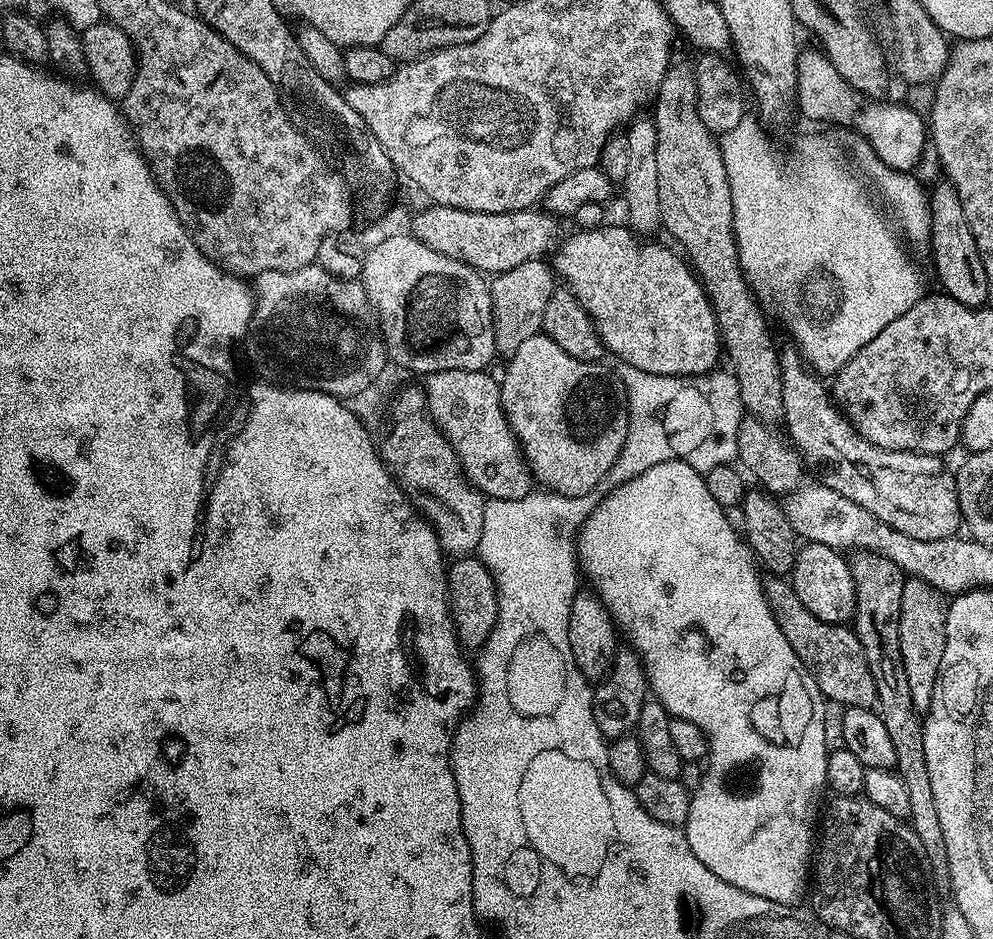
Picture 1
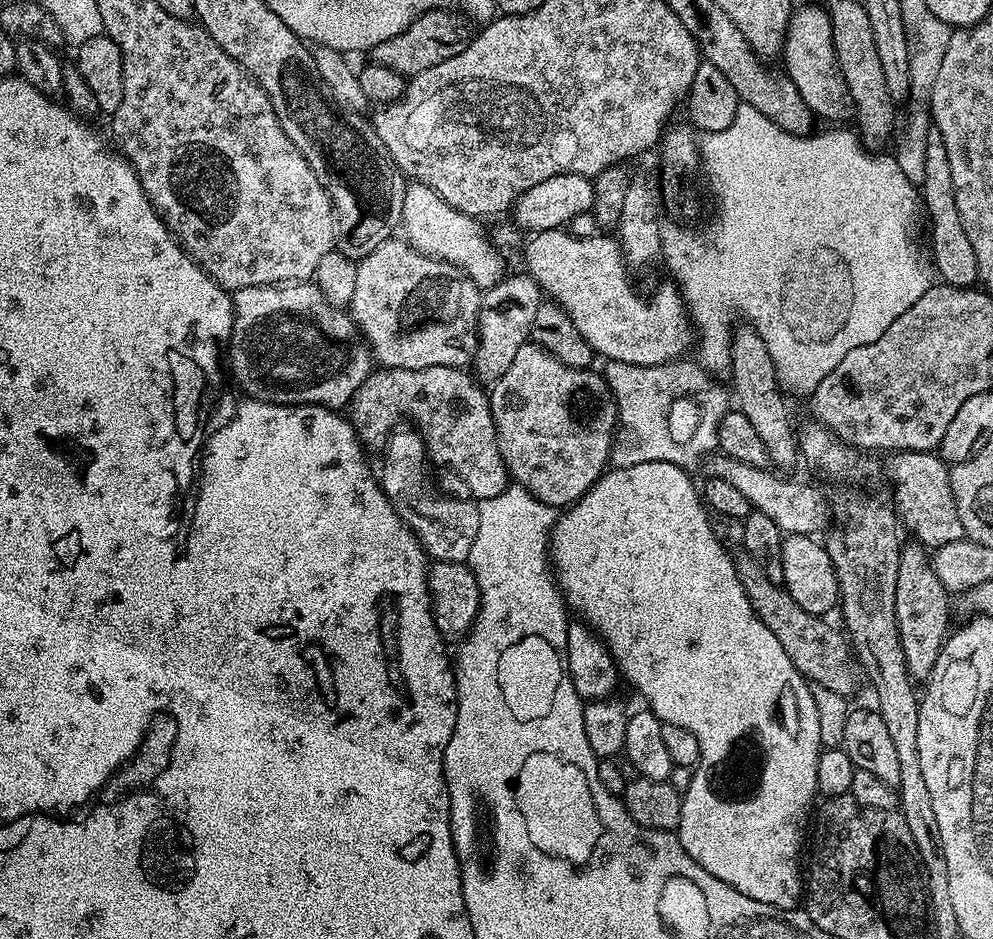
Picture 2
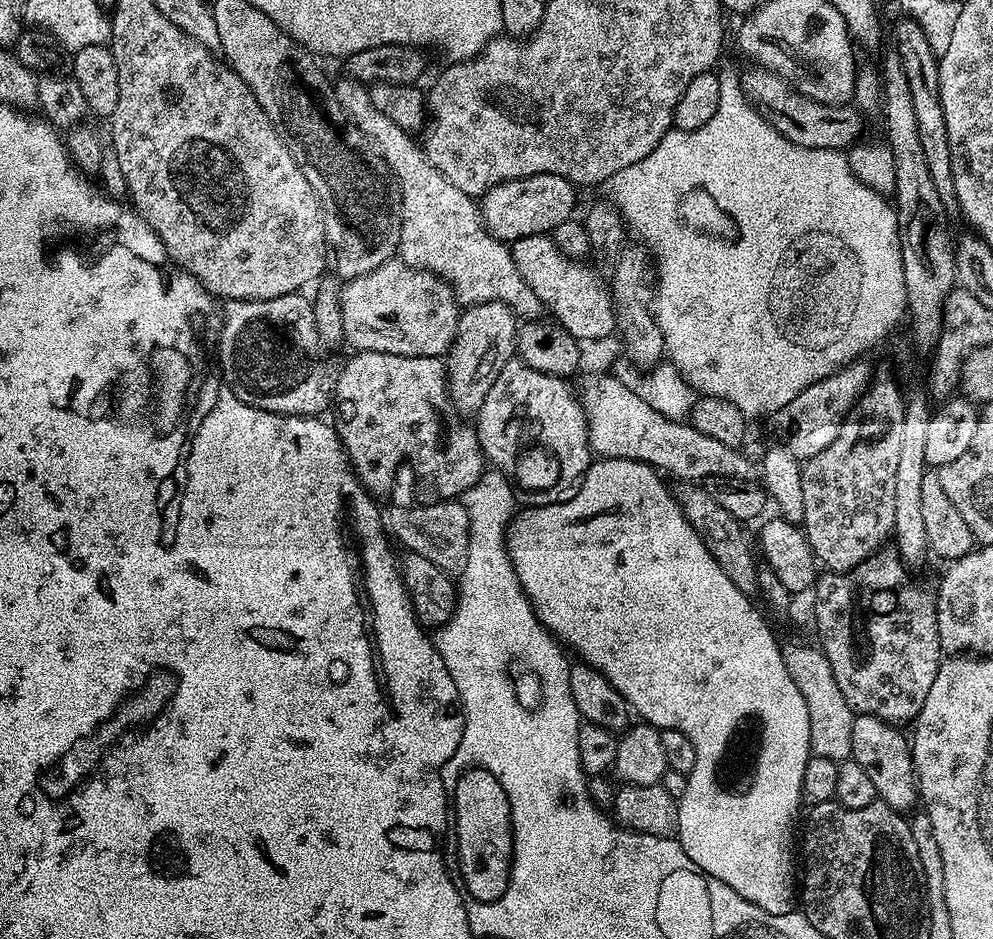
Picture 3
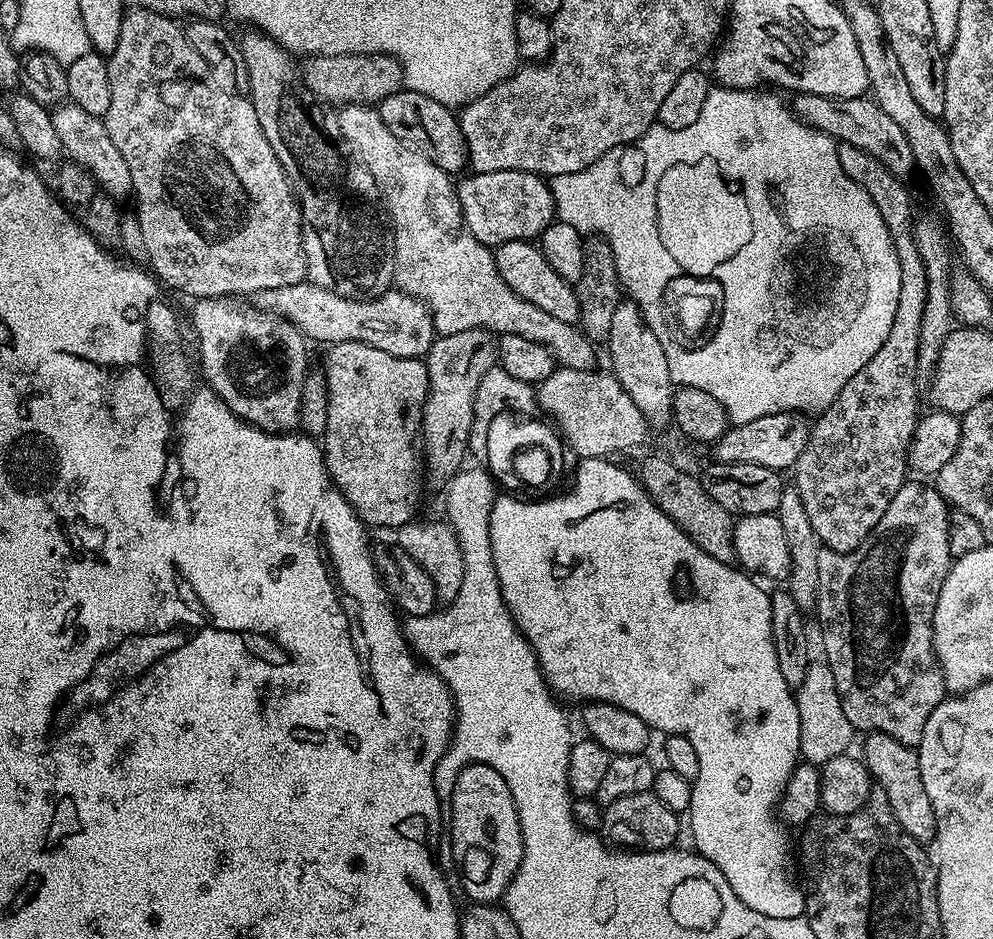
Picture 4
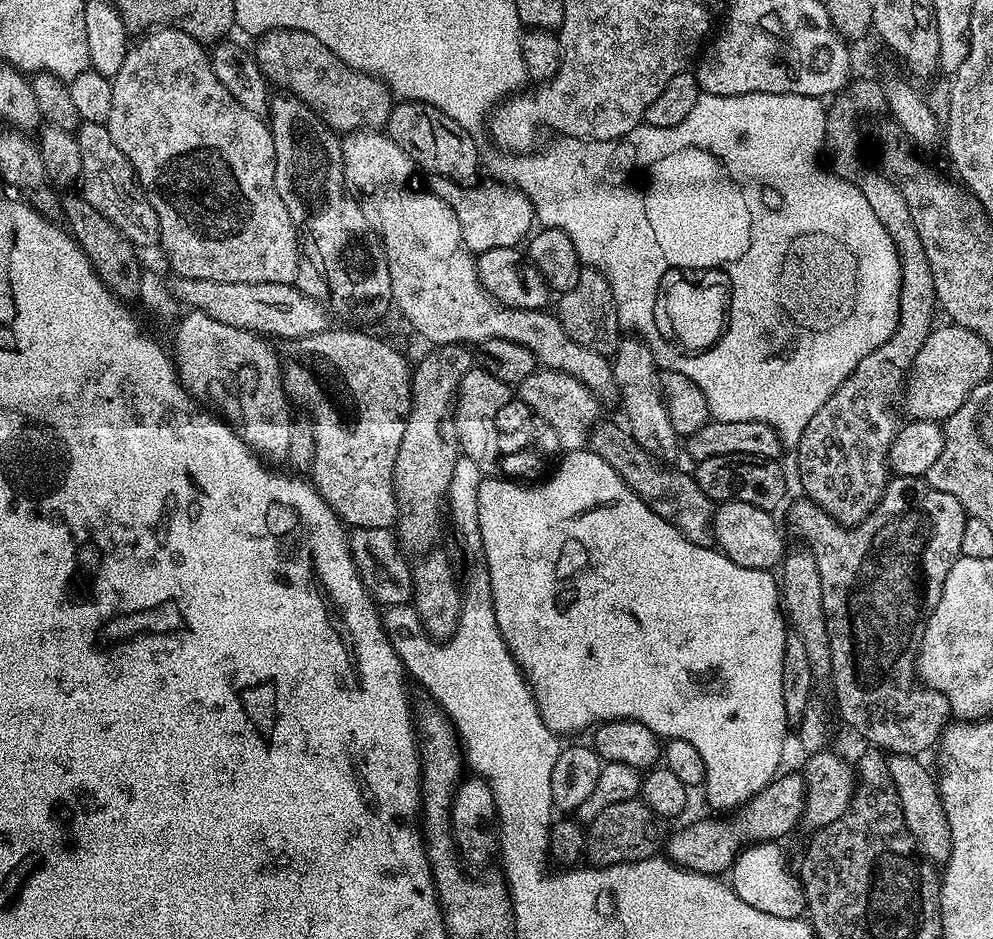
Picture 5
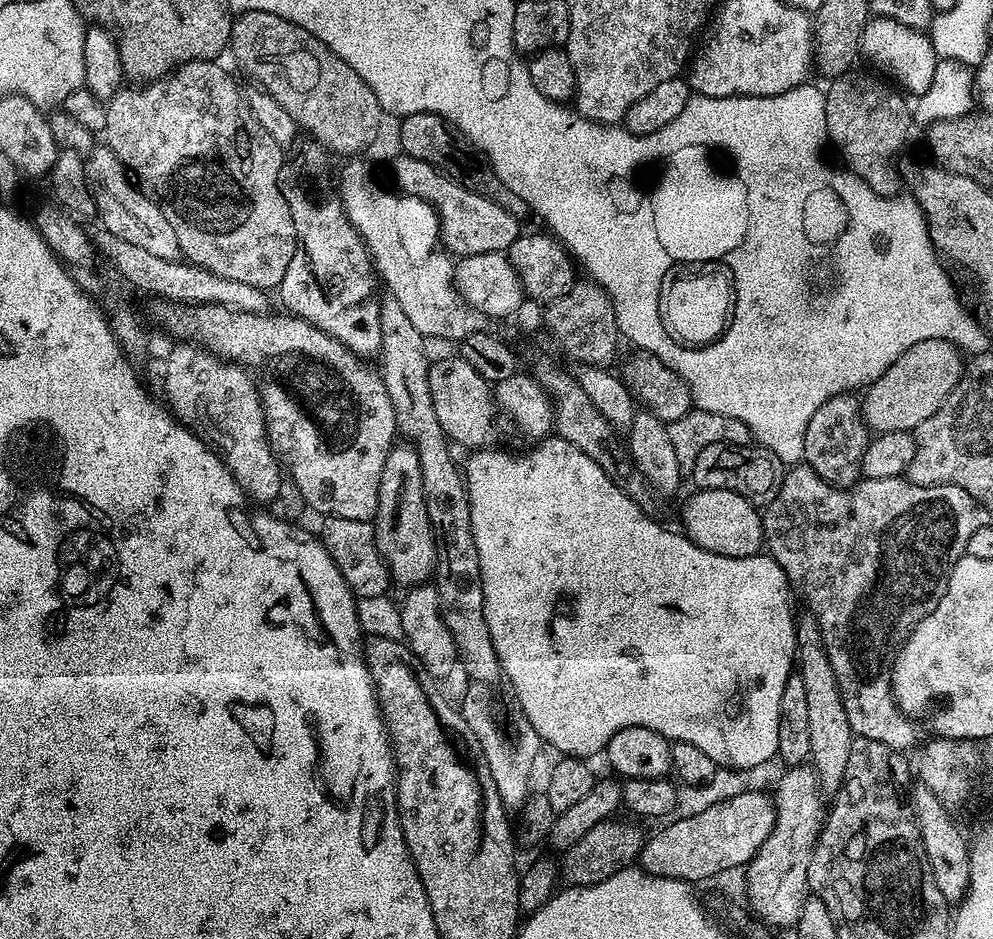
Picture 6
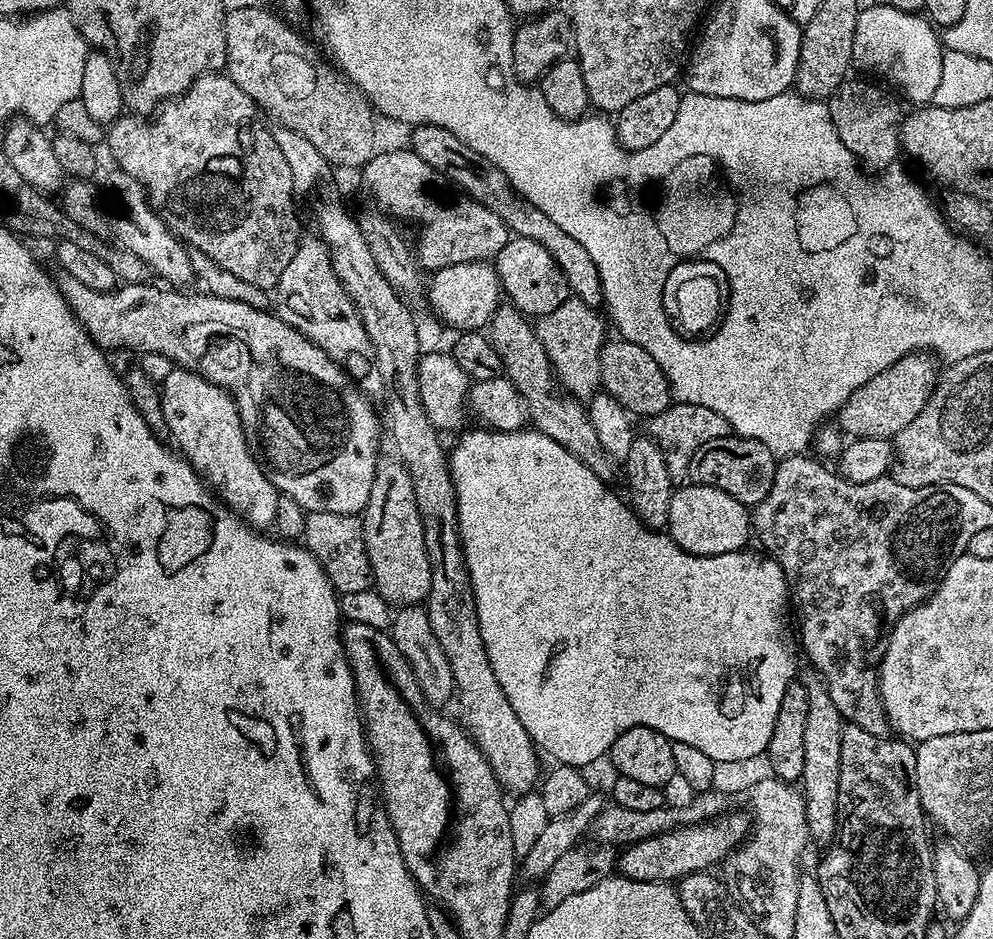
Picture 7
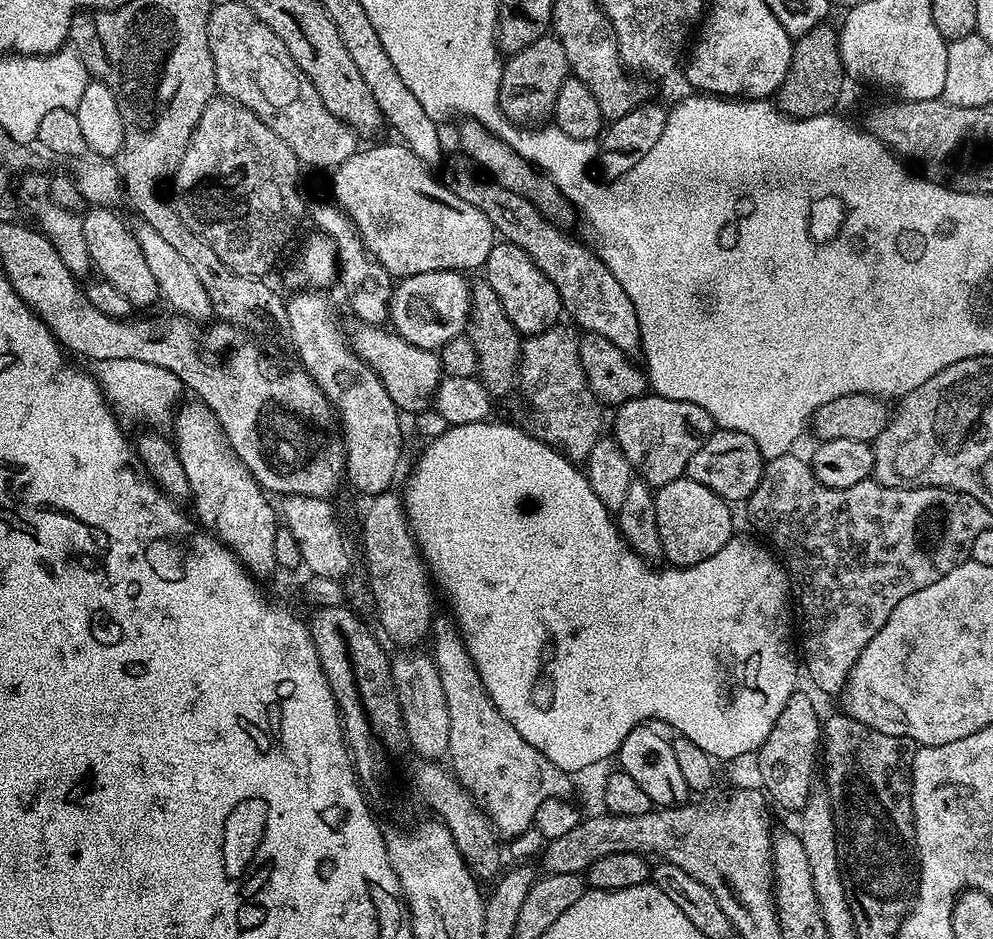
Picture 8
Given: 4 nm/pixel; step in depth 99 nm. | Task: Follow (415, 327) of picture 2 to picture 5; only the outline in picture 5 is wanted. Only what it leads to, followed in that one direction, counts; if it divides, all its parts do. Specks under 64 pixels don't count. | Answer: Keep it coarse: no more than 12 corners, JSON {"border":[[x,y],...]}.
{"border":[[179,279],[175,297],[287,342],[329,327],[295,283]]}

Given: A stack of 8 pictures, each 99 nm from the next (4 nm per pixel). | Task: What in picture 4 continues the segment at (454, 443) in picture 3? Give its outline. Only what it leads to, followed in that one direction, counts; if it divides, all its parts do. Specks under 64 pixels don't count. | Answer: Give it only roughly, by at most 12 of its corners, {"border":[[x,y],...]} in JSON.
{"border":[[327,349],[324,465],[369,529],[413,523],[428,365]]}

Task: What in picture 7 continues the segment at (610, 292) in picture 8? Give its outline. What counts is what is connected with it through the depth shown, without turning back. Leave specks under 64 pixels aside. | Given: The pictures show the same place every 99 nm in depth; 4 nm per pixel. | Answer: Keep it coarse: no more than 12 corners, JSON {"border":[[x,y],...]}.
{"border":[[442,126],[411,129],[412,152],[453,189],[542,242],[569,293],[604,304],[598,266],[506,174]]}

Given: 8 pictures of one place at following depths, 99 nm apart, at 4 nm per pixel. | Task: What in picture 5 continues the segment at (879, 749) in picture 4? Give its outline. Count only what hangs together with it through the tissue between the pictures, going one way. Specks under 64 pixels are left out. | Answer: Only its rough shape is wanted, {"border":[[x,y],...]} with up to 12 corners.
{"border":[[889,755],[902,818],[920,855],[944,862],[950,826],[920,756]]}

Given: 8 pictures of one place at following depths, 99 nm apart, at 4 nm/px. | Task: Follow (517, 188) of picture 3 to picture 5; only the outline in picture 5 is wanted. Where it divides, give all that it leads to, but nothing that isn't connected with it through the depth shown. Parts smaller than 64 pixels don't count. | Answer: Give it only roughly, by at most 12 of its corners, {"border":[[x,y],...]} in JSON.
{"border":[[446,176],[434,195],[454,210],[473,254],[515,248],[533,231],[528,197],[503,182]]}

